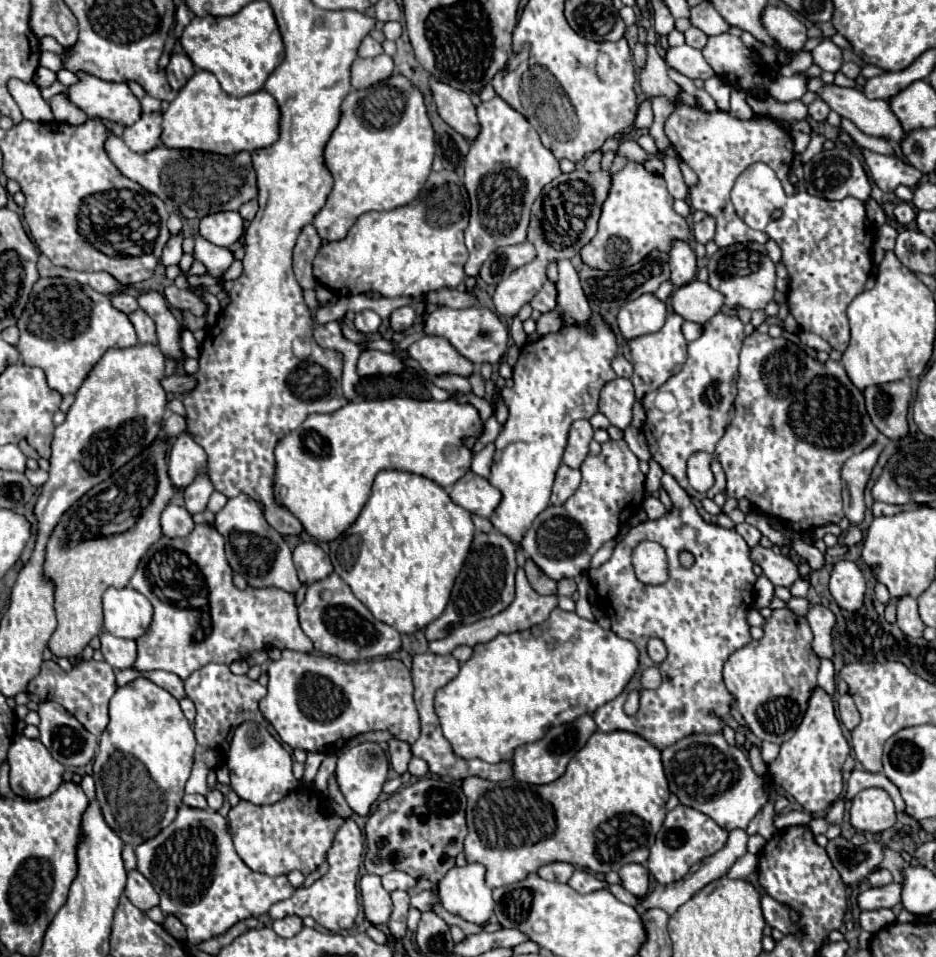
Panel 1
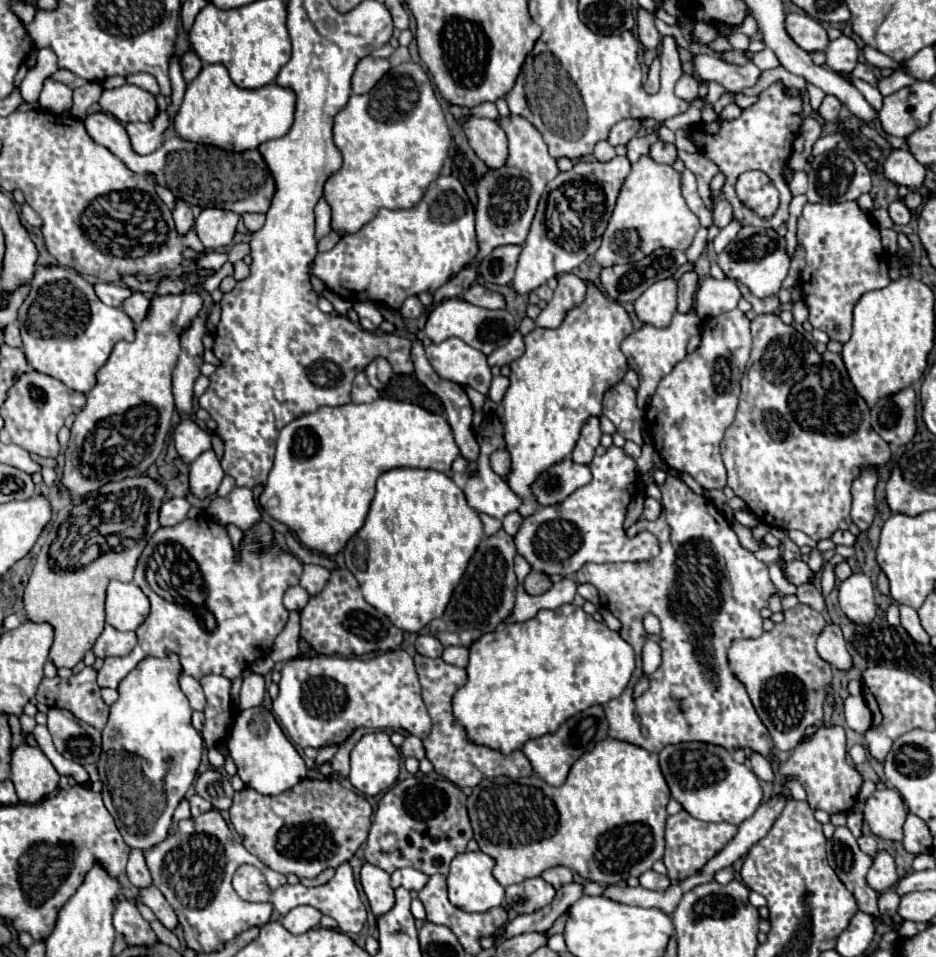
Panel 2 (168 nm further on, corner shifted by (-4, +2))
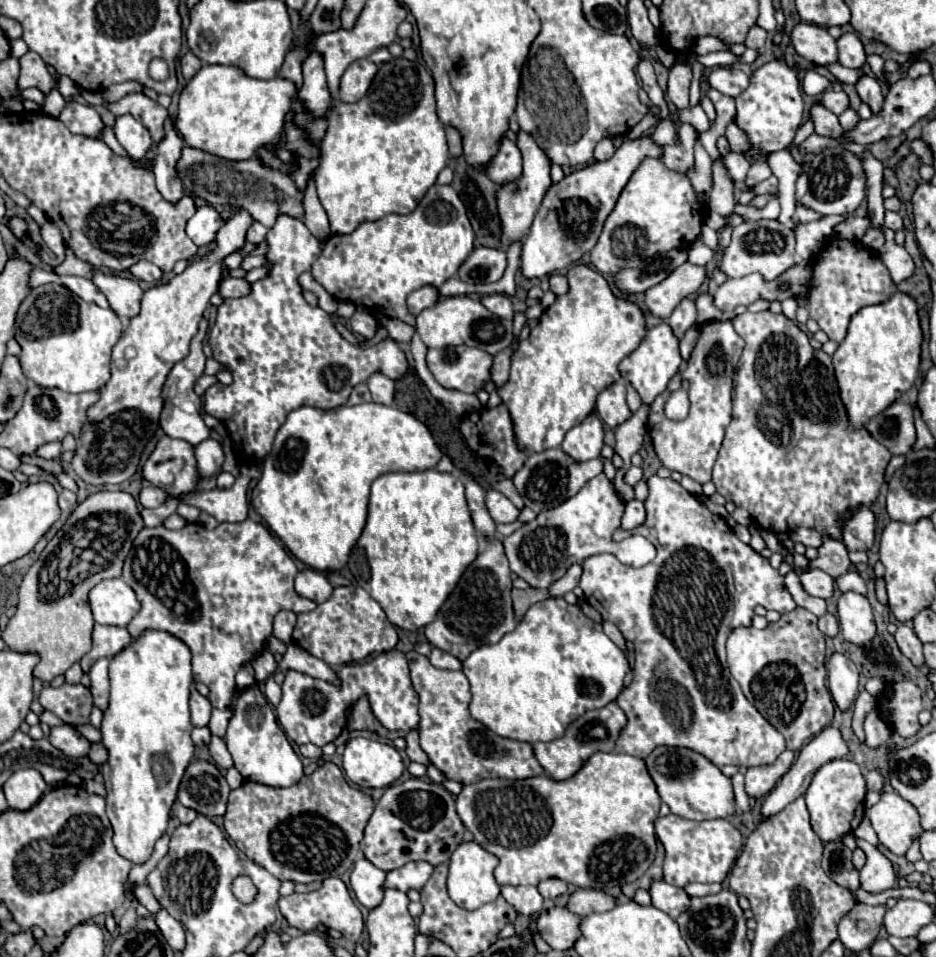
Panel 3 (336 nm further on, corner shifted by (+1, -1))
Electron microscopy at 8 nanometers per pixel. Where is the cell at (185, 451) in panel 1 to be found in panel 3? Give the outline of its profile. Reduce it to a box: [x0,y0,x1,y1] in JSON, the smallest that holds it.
[160,319,210,447]

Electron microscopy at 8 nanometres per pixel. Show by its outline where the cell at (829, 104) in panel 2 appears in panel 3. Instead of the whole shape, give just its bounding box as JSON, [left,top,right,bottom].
[820,89,848,115]

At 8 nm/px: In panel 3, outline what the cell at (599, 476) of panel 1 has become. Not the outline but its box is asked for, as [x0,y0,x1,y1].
[502,473,656,589]

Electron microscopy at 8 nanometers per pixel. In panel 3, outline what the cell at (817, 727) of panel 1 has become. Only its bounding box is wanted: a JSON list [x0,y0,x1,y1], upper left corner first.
[804,759,866,841]

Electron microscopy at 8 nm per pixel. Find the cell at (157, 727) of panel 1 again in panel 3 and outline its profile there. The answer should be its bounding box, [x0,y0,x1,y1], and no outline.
[100,631,194,863]

